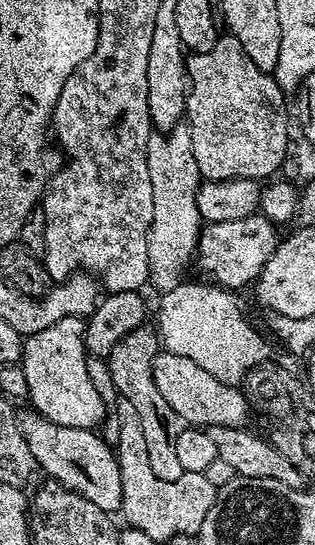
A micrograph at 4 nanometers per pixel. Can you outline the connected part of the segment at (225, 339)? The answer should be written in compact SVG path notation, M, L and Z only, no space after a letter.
M185 282L172 291L163 292L160 303L160 327L158 326L158 339L163 350L178 353L178 357L190 357L194 365L202 365L206 373L218 377L223 383L239 384L248 374L251 367L265 362L269 358L268 347L264 339L244 320L238 304L232 300L233 292L219 285L203 287L200 283Z

